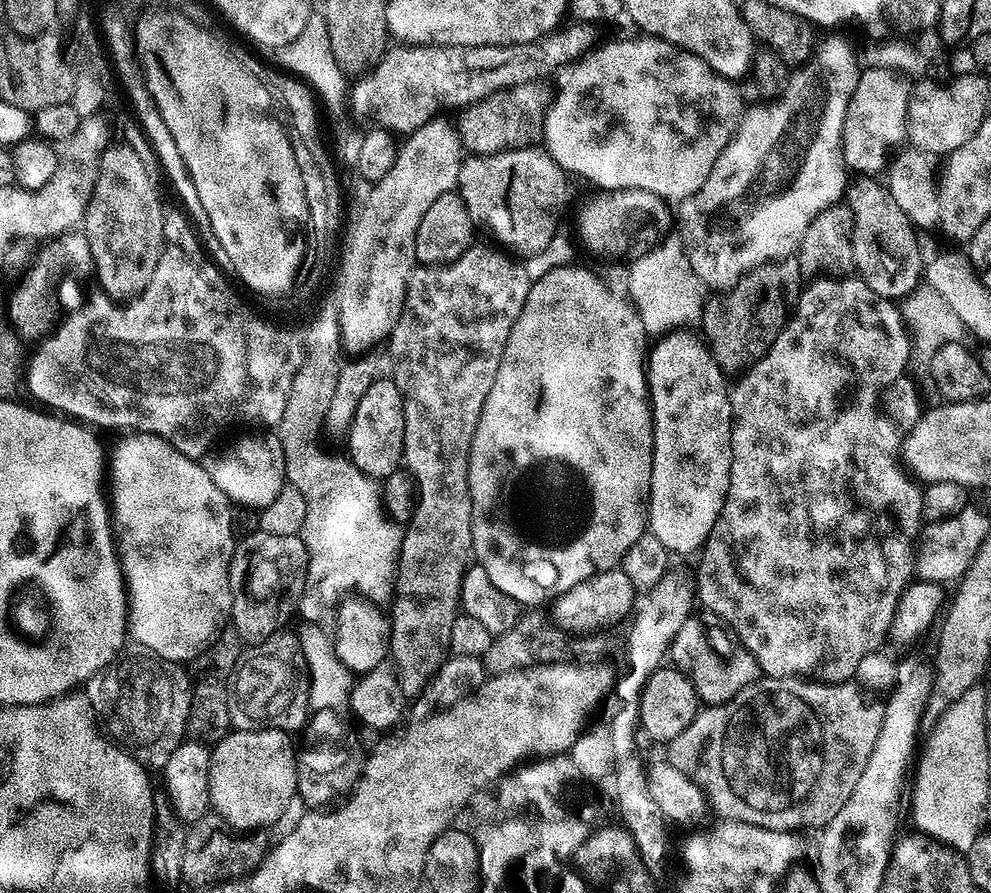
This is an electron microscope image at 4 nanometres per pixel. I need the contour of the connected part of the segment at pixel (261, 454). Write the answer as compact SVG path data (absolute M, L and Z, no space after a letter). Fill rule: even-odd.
M264 430L261 436L244 436L236 440L216 461L207 465L208 476L222 490L233 505L259 510L270 506L274 498L284 489L290 473L282 450L279 435L272 430Z

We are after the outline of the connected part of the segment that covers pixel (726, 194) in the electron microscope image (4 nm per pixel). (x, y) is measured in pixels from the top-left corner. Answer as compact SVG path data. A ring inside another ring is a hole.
M828 34L824 41L817 48L811 49L810 55L795 70L787 73L782 87L775 96L767 102L754 103L740 117L740 125L736 127L736 133L730 138L726 150L718 154L718 162L714 162L714 170L710 170L710 178L690 194L690 198L679 201L678 207L674 212L674 224L680 233L678 239L684 248L686 258L689 259L690 268L696 275L705 289L716 288L712 290L729 290L735 287L737 283L748 272L754 268L761 268L763 264L771 264L775 261L785 260L787 256L793 255L799 249L802 242L802 234L806 234L806 226L822 214L831 204L839 204L845 199L846 189L850 183L850 173L844 167L844 155L842 154L842 126L846 118L846 106L850 106L850 94L854 94L854 86L858 86L858 78L862 71L857 60L857 49L851 48L840 36Z

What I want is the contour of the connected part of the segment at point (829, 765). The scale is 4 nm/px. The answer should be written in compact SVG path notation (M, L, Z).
M758 678L750 686L743 688L734 698L725 704L710 704L701 707L696 713L694 722L678 734L678 738L667 741L669 762L675 764L690 780L703 792L703 799L709 804L720 820L733 820L746 822L750 826L764 828L767 832L796 832L800 828L823 829L824 825L846 806L850 794L854 794L854 786L858 786L858 778L862 778L862 770L866 770L866 762L870 762L870 754L874 750L874 742L878 742L878 730L882 730L884 717L884 704L867 704L864 696L855 688L855 683L826 684L823 682L809 682L804 678L789 678L774 680L771 678Z

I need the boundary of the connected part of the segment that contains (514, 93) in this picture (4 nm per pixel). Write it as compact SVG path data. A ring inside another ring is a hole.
M531 80L522 86L510 86L463 109L459 113L460 121L454 124L461 145L473 156L489 156L539 145L550 103L550 88L546 85L539 80Z

